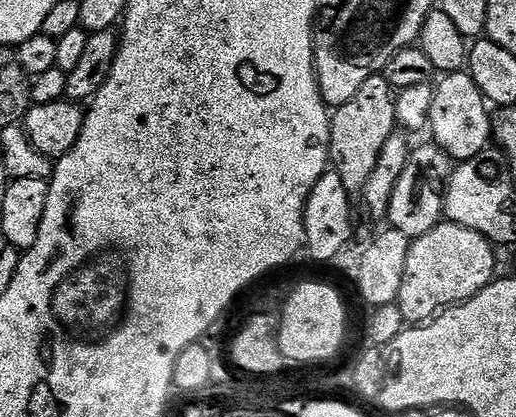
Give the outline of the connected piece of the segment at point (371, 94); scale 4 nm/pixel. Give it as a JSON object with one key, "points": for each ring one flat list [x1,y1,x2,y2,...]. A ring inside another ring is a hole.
{"points":[[377,75,362,83,358,95,354,95,350,103,335,106,328,148,330,165,348,188,349,194,359,194,360,189,366,187,366,179,370,171,374,171,374,163,378,163,378,154,382,152,386,139,397,132,397,94,397,90,392,88,384,76]]}

